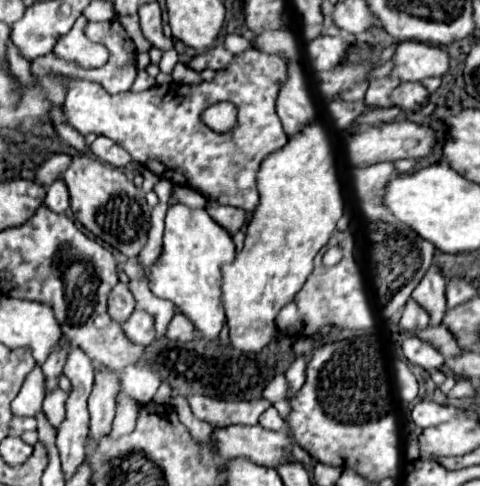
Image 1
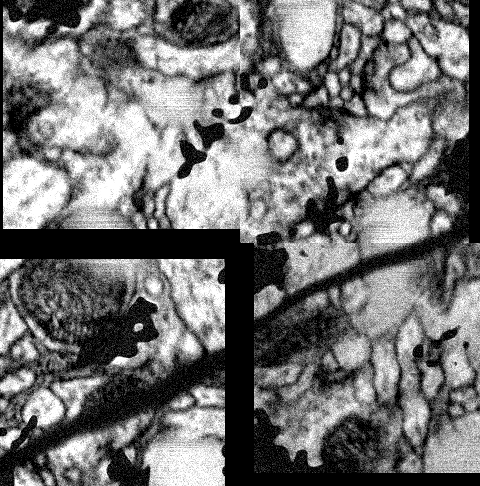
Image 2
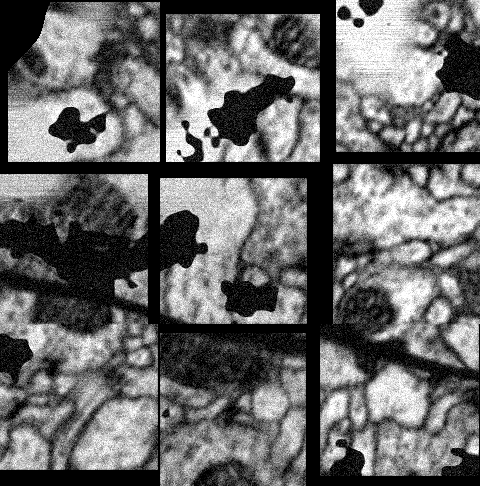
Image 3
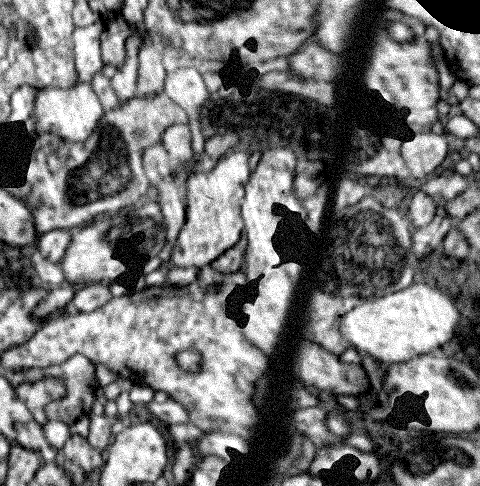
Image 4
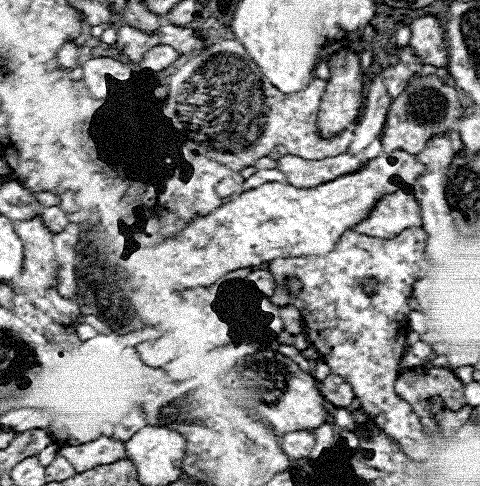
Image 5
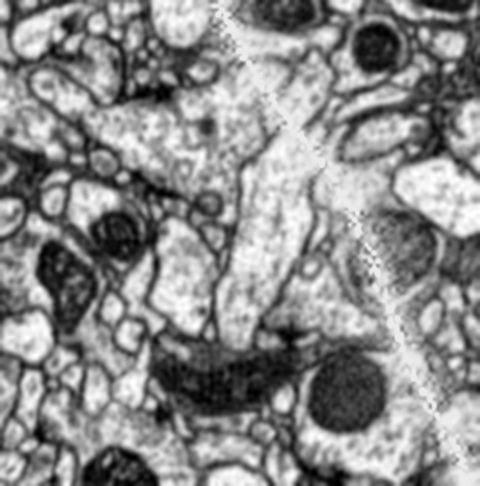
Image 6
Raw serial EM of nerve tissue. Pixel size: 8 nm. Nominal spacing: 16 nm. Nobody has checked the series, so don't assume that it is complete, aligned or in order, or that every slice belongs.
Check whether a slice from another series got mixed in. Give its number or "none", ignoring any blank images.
none

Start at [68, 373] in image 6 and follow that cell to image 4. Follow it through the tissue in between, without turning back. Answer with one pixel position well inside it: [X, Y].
[126, 82]

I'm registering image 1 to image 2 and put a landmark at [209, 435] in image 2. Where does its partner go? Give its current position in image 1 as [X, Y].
[243, 454]

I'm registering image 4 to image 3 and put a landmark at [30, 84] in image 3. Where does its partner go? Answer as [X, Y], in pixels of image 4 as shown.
[455, 357]

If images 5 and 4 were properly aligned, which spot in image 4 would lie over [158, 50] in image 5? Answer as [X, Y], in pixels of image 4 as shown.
[429, 209]

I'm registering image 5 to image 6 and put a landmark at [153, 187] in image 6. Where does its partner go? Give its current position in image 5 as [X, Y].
[311, 341]

